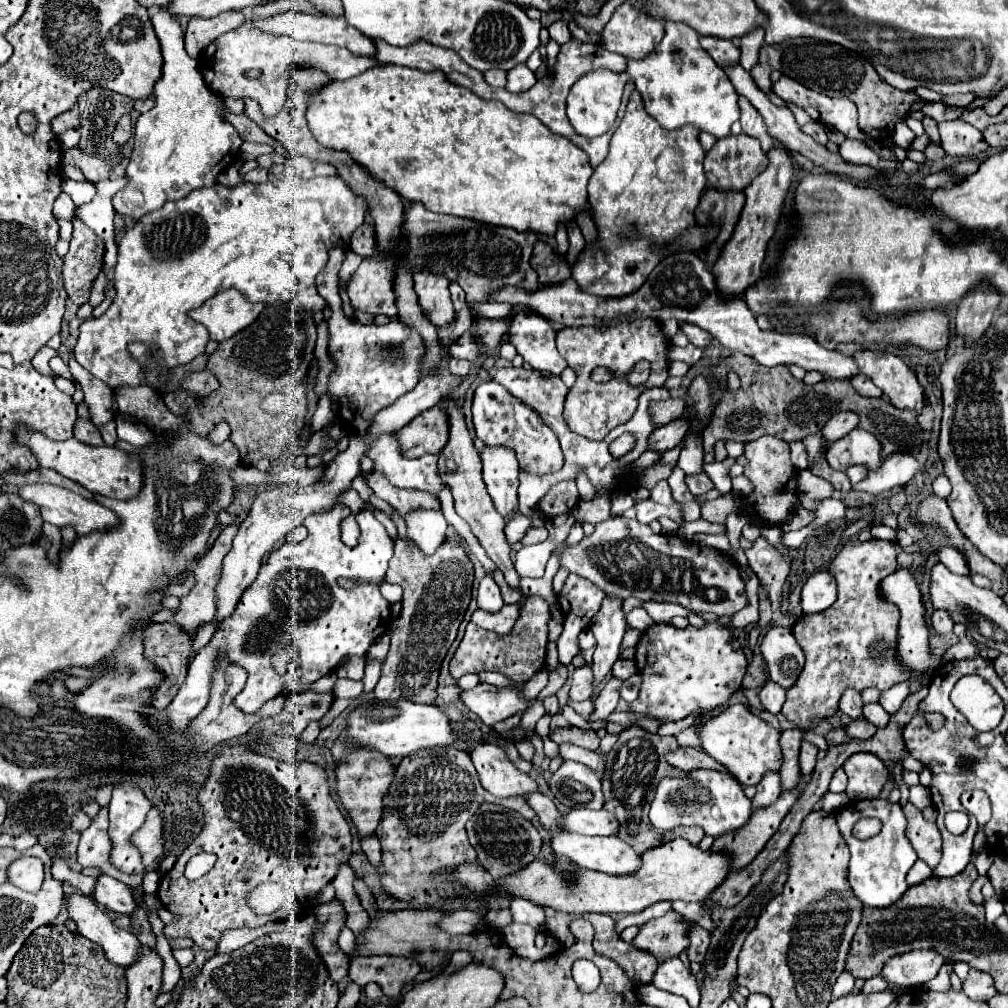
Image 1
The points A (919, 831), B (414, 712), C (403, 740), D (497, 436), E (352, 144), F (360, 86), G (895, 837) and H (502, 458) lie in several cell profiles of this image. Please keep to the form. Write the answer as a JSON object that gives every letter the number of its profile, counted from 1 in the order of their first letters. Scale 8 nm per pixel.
{"A":1,"B":2,"C":2,"D":3,"E":4,"F":4,"G":5,"H":6}

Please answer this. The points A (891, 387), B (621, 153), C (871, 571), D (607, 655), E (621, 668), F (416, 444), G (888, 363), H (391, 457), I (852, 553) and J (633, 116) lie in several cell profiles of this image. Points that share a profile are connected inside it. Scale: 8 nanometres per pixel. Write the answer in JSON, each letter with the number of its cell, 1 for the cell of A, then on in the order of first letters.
{"A":1,"B":2,"C":3,"D":4,"E":5,"F":6,"G":1,"H":7,"I":3,"J":2}

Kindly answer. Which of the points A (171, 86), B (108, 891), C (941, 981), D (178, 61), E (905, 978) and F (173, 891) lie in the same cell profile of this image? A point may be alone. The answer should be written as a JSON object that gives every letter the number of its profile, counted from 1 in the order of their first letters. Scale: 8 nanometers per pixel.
{"A":1,"B":2,"C":3,"D":1,"E":4,"F":5}

